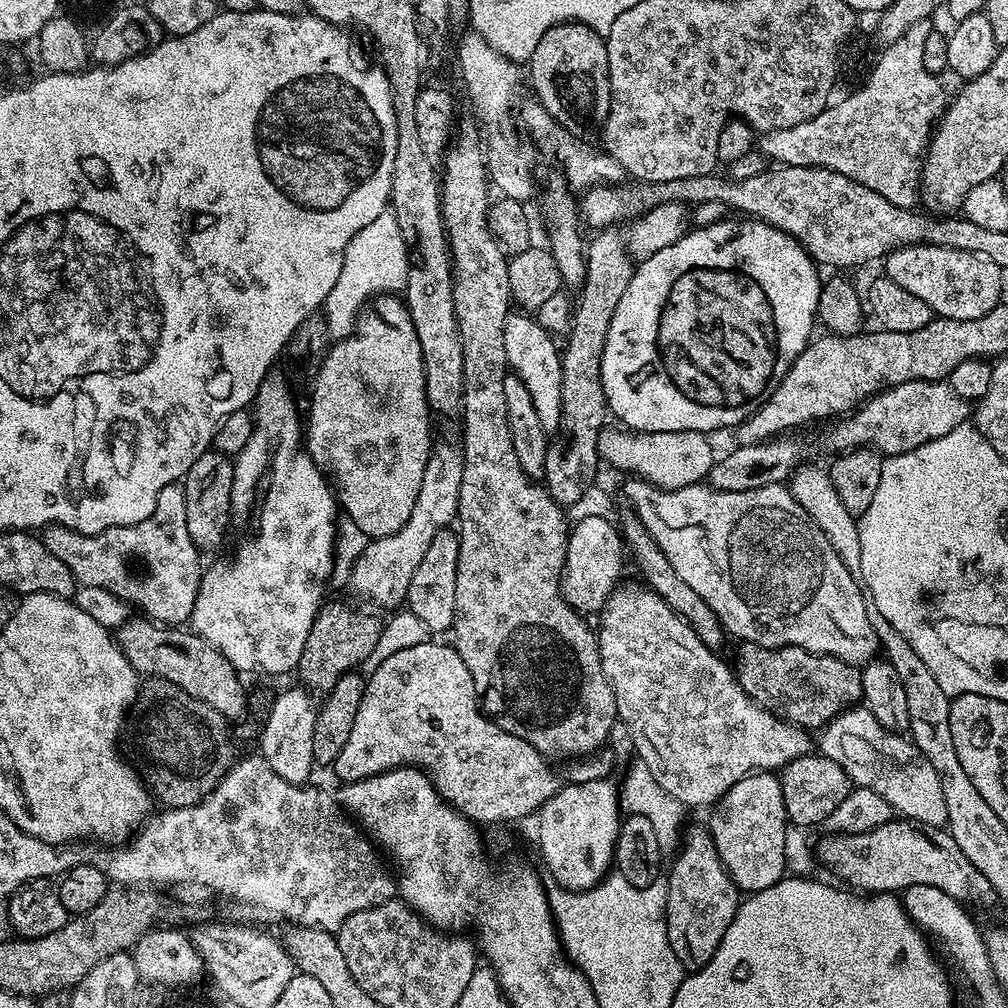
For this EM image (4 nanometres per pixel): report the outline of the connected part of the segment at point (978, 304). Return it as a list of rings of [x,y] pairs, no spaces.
[[[910,244],[888,253],[883,264],[883,271],[891,280],[898,282],[902,290],[910,290],[910,294],[922,298],[922,302],[926,302],[926,306],[930,306],[937,317],[946,320],[982,318],[982,314],[990,314],[990,310],[994,310],[994,306],[1002,300],[1000,296],[1002,269],[993,260],[979,256],[977,252],[954,250],[933,244]]]

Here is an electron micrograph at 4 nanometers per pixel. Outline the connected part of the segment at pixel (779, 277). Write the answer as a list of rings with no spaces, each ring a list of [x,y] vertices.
[[[729,218],[721,219],[715,224],[707,226],[696,226],[685,231],[682,238],[678,238],[678,242],[674,242],[670,246],[666,246],[666,250],[658,250],[658,254],[654,254],[650,258],[639,261],[635,265],[635,272],[630,278],[630,284],[626,288],[626,292],[618,301],[618,306],[614,312],[614,316],[610,321],[609,333],[606,334],[605,350],[602,354],[601,376],[602,386],[605,388],[605,398],[608,399],[608,410],[613,417],[617,416],[619,423],[633,432],[702,432],[705,434],[713,434],[719,428],[735,429],[737,424],[740,424],[750,414],[758,411],[763,404],[770,398],[770,394],[774,394],[774,390],[778,390],[778,382],[782,382],[782,378],[786,374],[786,370],[790,370],[790,366],[798,358],[798,354],[802,354],[802,350],[807,348],[810,341],[813,339],[812,323],[815,325],[818,320],[818,309],[820,306],[820,289],[822,287],[822,279],[816,271],[818,265],[808,251],[805,250],[790,234],[783,232],[773,224],[765,224],[764,221],[755,218],[736,218],[740,220],[728,220]]]

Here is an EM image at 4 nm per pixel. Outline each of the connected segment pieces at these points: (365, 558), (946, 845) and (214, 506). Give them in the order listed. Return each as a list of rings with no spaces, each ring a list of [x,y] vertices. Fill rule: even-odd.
[[[459,443],[440,444],[433,447],[426,462],[426,474],[422,474],[422,487],[418,490],[418,502],[406,518],[406,526],[389,536],[369,539],[366,550],[354,562],[346,581],[356,596],[377,604],[380,608],[396,610],[408,599],[410,578],[422,562],[422,554],[430,550],[434,534],[442,527],[451,525],[457,519],[458,498],[462,490],[462,470],[464,469],[464,449]],[[452,520],[452,521],[451,521]],[[400,604],[400,605],[399,605]]]
[[[893,818],[892,821],[888,824],[883,824],[882,826],[878,826],[877,828],[871,828],[869,832],[857,832],[855,834],[840,834],[835,838],[828,838],[832,840],[824,840],[820,845],[818,843],[815,845],[814,853],[815,859],[825,864],[826,867],[829,868],[830,871],[833,872],[834,875],[837,876],[840,881],[843,882],[849,889],[859,890],[864,894],[900,894],[903,893],[905,888],[909,888],[910,886],[918,886],[921,884],[922,886],[938,886],[938,890],[942,890],[946,894],[950,894],[950,898],[954,898],[955,900],[959,900],[961,902],[967,902],[969,900],[972,904],[992,904],[997,903],[998,897],[994,889],[990,886],[990,882],[986,882],[986,877],[982,875],[977,868],[972,865],[970,862],[970,858],[966,858],[966,854],[962,854],[962,850],[958,850],[958,842],[954,842],[954,838],[951,834],[949,834],[946,830],[936,830],[940,832],[936,832],[933,836],[927,836],[925,829],[923,827],[917,826],[913,821],[907,818]]]
[[[209,450],[203,452],[190,466],[183,478],[186,494],[186,530],[190,533],[190,542],[194,542],[197,552],[207,554],[224,544],[224,535],[228,532],[228,520],[233,519],[230,490],[234,490],[234,466],[229,457]]]

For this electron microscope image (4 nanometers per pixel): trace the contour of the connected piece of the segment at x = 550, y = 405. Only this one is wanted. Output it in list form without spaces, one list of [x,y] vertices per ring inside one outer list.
[[[513,311],[506,318],[506,358],[511,375],[522,378],[530,398],[534,401],[534,410],[542,426],[549,434],[561,427],[562,410],[562,360],[561,349],[556,349],[553,333],[545,330],[535,315],[523,311]]]

